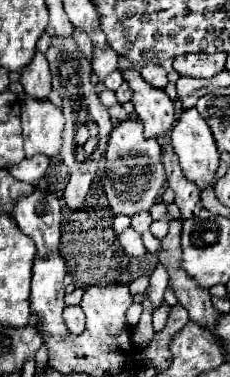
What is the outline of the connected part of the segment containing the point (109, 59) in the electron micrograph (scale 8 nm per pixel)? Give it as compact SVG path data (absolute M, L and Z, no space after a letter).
M108 45L106 49L94 47L92 61L93 72L98 76L100 87L104 87L104 79L113 71L117 70L118 54Z

